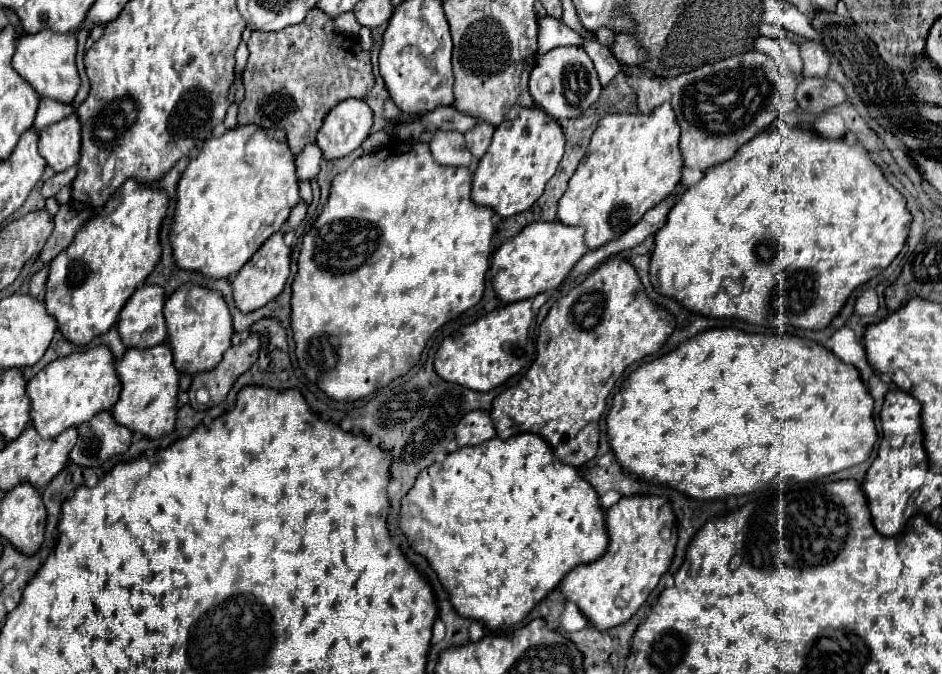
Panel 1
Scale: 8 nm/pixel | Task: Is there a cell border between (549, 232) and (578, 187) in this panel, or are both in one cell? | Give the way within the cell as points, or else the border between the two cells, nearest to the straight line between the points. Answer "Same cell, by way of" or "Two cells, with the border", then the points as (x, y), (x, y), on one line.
Two cells, with the border (557, 220), (561, 221), (561, 223), (564, 223), (565, 225), (584, 226), (584, 228), (586, 229), (585, 243), (590, 250)

